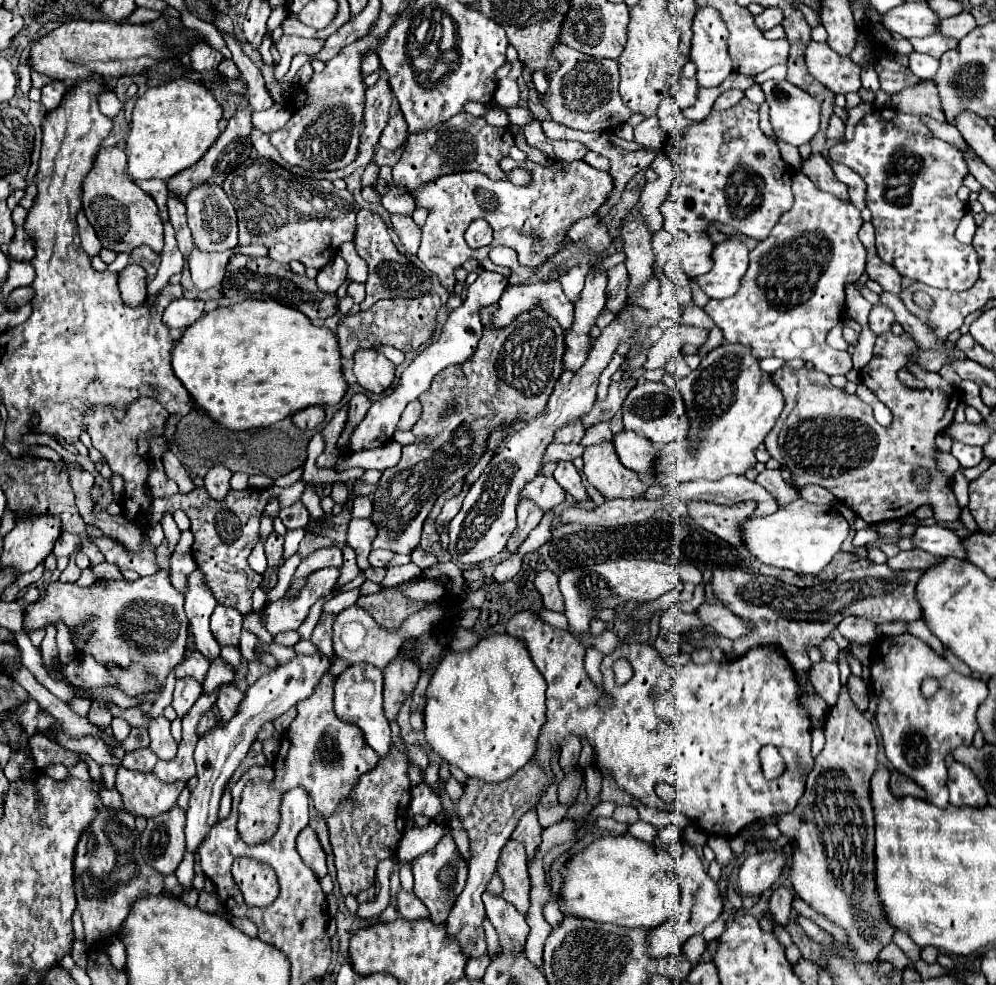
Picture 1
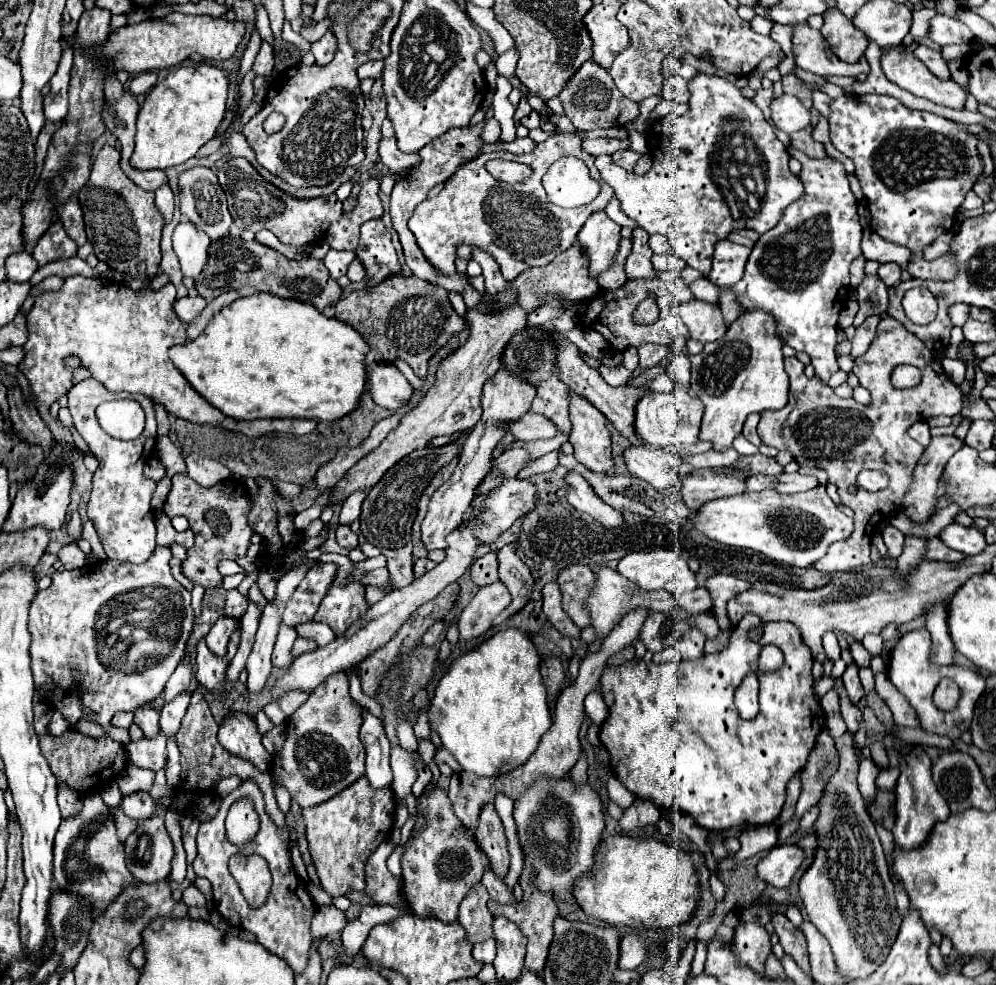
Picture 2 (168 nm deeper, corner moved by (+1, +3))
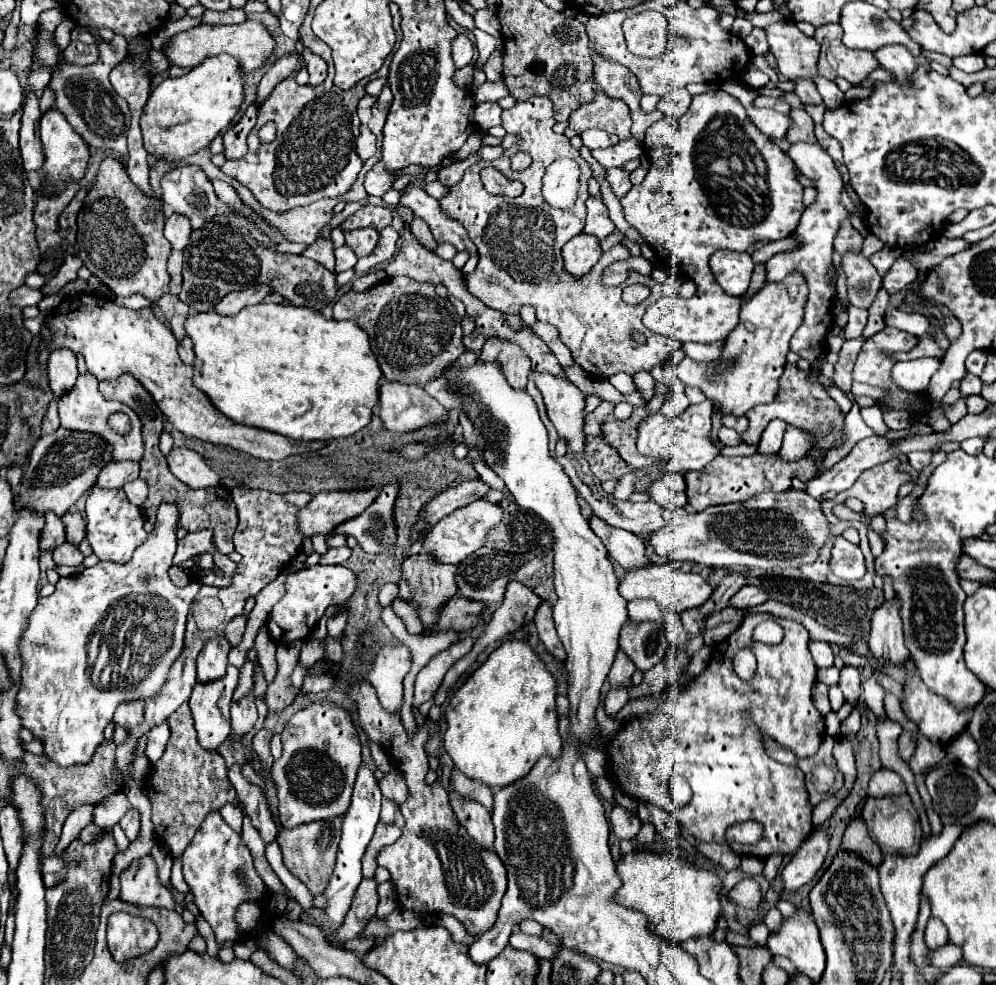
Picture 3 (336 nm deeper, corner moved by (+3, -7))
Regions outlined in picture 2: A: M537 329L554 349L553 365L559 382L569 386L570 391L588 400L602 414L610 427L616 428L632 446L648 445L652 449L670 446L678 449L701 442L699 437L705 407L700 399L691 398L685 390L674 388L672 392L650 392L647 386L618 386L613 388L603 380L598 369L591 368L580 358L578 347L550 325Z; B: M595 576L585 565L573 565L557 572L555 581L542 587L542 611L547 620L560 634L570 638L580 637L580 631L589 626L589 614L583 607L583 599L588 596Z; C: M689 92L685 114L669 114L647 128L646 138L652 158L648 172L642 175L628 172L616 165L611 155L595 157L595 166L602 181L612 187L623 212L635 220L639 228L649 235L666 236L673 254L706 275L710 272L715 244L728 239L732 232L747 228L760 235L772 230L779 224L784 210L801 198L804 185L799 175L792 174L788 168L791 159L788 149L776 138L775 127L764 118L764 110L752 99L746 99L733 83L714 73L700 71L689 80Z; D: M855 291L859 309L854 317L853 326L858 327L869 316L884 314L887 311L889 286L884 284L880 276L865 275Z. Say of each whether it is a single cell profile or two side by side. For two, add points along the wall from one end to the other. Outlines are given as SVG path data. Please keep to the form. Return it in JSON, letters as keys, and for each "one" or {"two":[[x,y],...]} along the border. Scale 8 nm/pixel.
{"A":{"two":[[648,390],[635,404],[634,408],[635,434],[643,443]]},"B":{"two":[[555,581],[560,593],[561,609],[580,629]]},"C":"one","D":"one"}

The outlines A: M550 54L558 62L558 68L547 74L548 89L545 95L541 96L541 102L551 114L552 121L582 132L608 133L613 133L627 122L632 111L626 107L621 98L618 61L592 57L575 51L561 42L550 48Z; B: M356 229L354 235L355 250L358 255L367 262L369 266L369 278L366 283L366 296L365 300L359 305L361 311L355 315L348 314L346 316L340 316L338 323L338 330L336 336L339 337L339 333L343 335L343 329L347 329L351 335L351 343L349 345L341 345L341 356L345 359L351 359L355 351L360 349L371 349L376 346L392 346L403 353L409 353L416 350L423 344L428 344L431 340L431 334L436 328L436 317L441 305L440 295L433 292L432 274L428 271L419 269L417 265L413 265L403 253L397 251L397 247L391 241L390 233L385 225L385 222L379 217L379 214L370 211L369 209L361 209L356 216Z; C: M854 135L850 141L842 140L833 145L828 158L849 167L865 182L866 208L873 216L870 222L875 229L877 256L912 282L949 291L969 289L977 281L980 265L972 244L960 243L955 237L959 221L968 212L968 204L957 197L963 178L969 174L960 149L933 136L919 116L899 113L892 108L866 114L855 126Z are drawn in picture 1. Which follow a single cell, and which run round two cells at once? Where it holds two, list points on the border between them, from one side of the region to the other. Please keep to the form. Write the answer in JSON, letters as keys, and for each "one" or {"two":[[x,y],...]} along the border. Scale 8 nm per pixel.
{"A":"one","B":{"two":[[432,292],[415,298],[381,298],[366,310],[361,311]]},"C":"one"}

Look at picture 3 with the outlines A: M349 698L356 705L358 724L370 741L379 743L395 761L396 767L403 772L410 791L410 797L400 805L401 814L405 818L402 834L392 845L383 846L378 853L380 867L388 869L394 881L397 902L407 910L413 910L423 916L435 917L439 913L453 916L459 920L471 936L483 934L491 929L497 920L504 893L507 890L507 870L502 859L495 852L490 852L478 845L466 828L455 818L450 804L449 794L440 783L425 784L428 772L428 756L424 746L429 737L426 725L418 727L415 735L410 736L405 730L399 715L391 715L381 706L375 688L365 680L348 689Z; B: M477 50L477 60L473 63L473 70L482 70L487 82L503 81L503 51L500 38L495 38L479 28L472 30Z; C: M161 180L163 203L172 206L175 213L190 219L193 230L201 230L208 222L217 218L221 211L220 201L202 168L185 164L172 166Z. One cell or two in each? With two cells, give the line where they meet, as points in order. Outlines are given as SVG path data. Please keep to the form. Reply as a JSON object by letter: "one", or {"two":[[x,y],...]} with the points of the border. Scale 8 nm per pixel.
{"A":"one","B":{"two":[[501,48],[497,49],[487,59],[483,68]]},"C":"one"}

